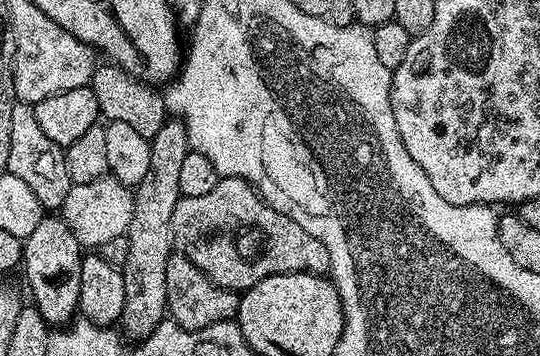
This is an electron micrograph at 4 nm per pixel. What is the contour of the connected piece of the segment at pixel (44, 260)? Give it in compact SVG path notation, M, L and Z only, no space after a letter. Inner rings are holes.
M43 215L36 231L32 231L32 235L24 238L22 255L24 270L26 269L26 285L30 288L31 295L34 296L32 304L40 311L40 315L44 315L47 325L62 327L75 320L80 299L80 267L82 266L84 249L78 244L76 235L72 235L66 220L61 215Z

